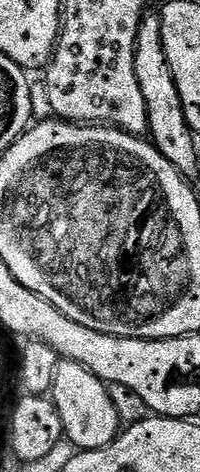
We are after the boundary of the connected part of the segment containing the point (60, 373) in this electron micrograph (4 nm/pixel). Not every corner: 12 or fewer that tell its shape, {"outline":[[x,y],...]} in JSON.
{"outline":[[59,361],[52,397],[79,451],[120,433],[118,410],[88,368]]}

